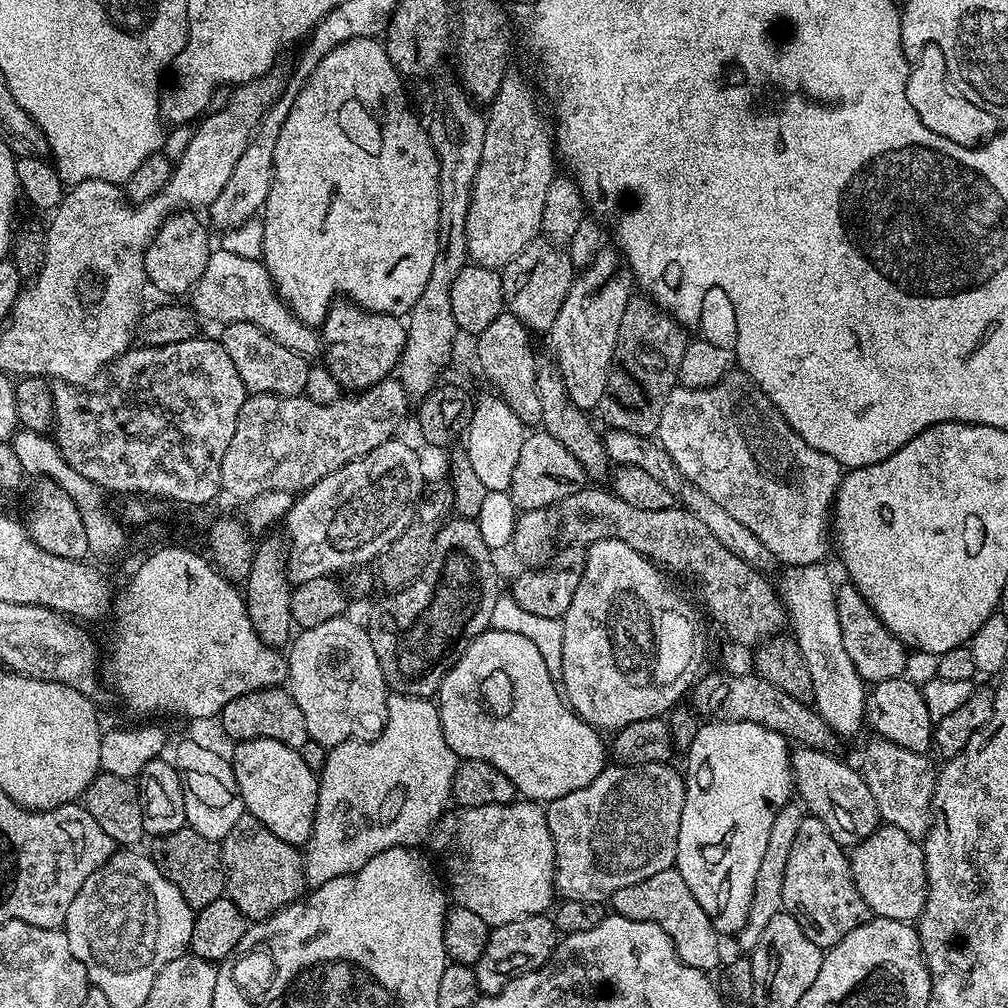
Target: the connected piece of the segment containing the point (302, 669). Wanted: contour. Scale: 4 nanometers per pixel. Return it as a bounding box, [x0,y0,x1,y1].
[286,615,390,750]

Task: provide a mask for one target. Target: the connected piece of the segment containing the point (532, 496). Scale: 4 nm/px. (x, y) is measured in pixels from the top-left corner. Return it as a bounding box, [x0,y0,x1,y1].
[507,430,590,513]

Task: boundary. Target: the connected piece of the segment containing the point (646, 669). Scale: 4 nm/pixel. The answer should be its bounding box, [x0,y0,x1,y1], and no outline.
[558,540,694,734]

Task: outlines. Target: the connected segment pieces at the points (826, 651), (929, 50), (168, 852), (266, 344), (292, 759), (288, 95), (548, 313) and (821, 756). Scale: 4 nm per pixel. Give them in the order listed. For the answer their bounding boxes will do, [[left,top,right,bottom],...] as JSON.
[[778,564,868,737],[906,43,1000,148],[150,826,225,910],[218,322,310,396],[230,736,320,846],[207,91,294,230],[502,238,574,333],[790,746,882,846]]

